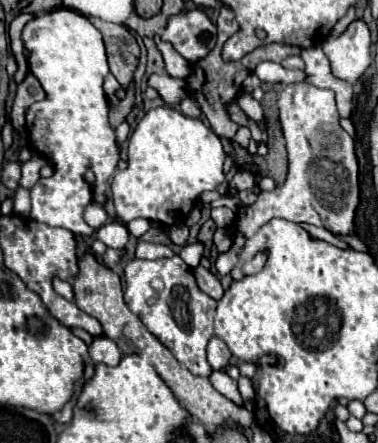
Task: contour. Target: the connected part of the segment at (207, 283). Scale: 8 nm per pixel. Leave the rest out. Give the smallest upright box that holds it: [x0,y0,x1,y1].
[194,266,224,300]

